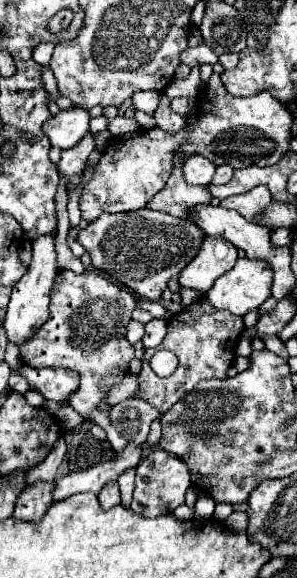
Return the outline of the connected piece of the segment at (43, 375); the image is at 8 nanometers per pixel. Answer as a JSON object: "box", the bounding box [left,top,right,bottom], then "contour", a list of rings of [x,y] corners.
{"box":[17,365,77,401],"contour":[[[21,365],[17,373],[23,375],[31,387],[37,387],[45,399],[51,401],[65,401],[67,393],[73,393],[77,385],[75,373],[67,369],[31,369],[29,365]]]}

